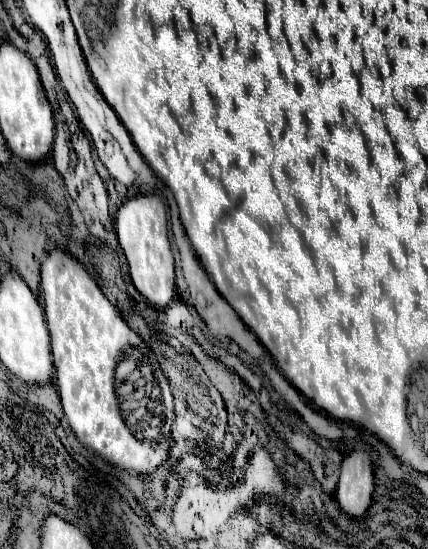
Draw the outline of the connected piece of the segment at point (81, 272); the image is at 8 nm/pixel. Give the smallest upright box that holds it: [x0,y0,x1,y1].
[42,250,174,474]

